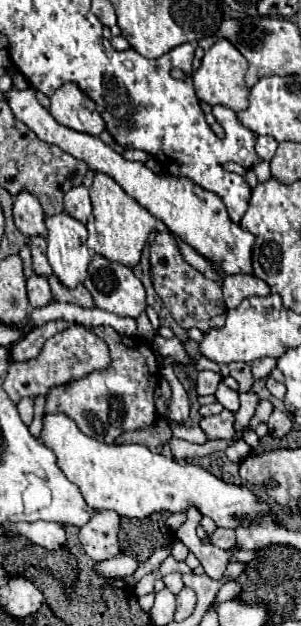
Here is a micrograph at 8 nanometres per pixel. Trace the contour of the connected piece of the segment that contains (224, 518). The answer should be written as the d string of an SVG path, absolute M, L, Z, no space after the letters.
M63 412L43 414L39 438L57 456L57 466L81 488L85 502L95 510L105 508L125 518L147 518L155 512L187 512L193 506L221 528L251 526L265 516L281 524L271 504L257 498L247 486L229 484L193 462L177 462L175 458L155 454L139 444L119 446L93 440Z

